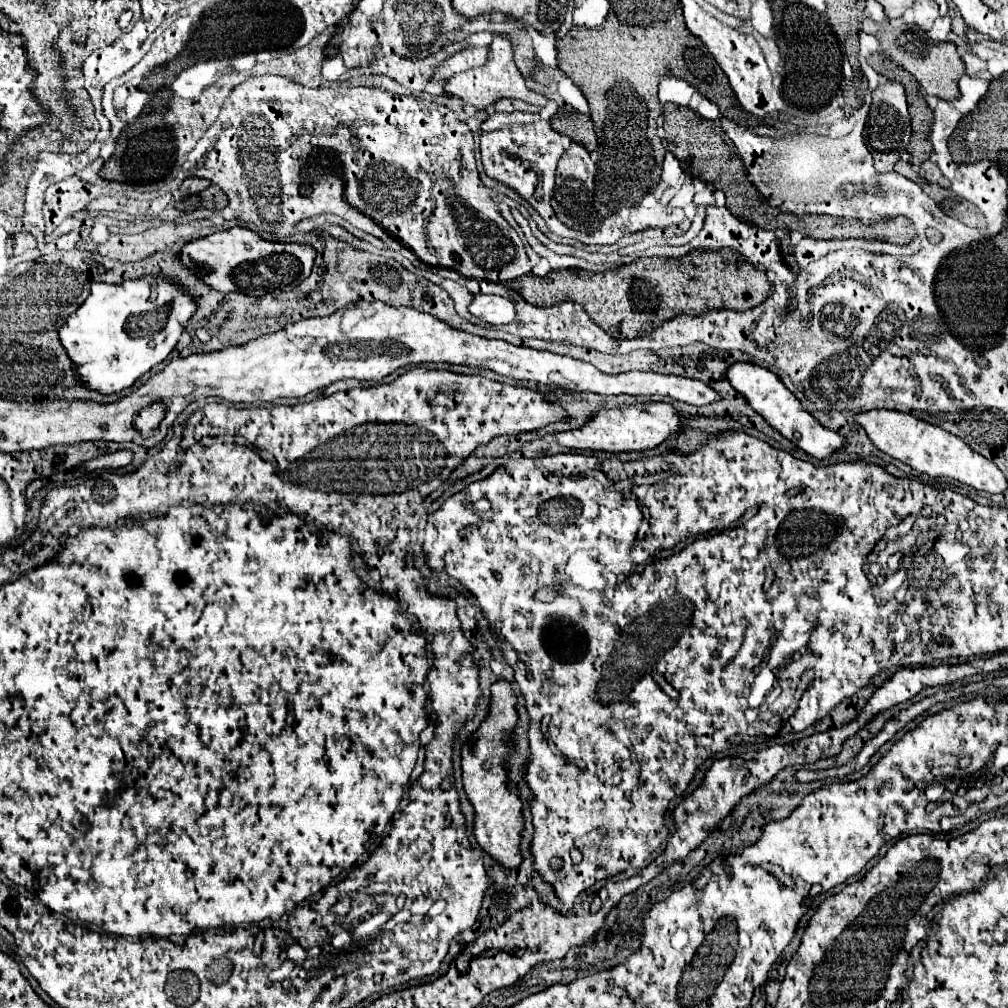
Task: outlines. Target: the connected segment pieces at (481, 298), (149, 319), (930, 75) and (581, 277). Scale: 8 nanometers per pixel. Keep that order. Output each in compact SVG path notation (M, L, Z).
M476 294L472 304L468 306L470 314L484 320L486 324L492 326L502 326L510 324L514 320L514 304L502 296L494 294Z
M144 276L138 280L126 280L122 284L94 282L90 286L90 296L62 324L58 338L74 364L76 380L84 388L96 390L100 394L120 394L122 390L130 388L152 366L168 358L194 310L194 300L184 294L174 282L168 282L162 276Z
M866 18L864 30L868 30L868 34L878 38L880 50L886 56L890 56L898 66L908 70L920 82L920 86L928 96L936 96L940 100L952 100L952 96L960 96L958 80L964 74L964 62L958 56L956 46L952 42L934 42L920 28L906 26L902 22L892 22L892 20L872 22Z
M716 250L716 252L690 252L682 258L676 260L662 260L662 258L640 258L634 264L620 266L616 270L592 274L586 270L560 270L560 272L550 272L546 278L538 278L532 274L526 274L518 280L512 282L514 290L520 292L520 296L534 304L534 306L552 306L564 300L578 302L588 310L588 316L604 328L612 338L638 338L652 328L658 328L666 320L678 316L678 314L690 314L690 316L700 316L710 310L750 310L758 304L762 304L768 294L770 294L770 282L764 272L756 270L752 264L748 264L740 254L734 250Z

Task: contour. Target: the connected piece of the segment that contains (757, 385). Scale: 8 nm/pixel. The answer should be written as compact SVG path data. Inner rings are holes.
M740 362L728 368L728 380L730 384L742 394L746 396L746 400L750 402L750 406L774 428L778 430L784 438L788 438L790 442L794 442L798 448L802 448L806 454L824 460L830 458L834 452L842 450L846 446L846 440L836 434L834 430L824 428L810 412L806 412L800 404L800 400L782 384L782 380L772 374L770 370L756 366L756 364L748 364L748 362Z

